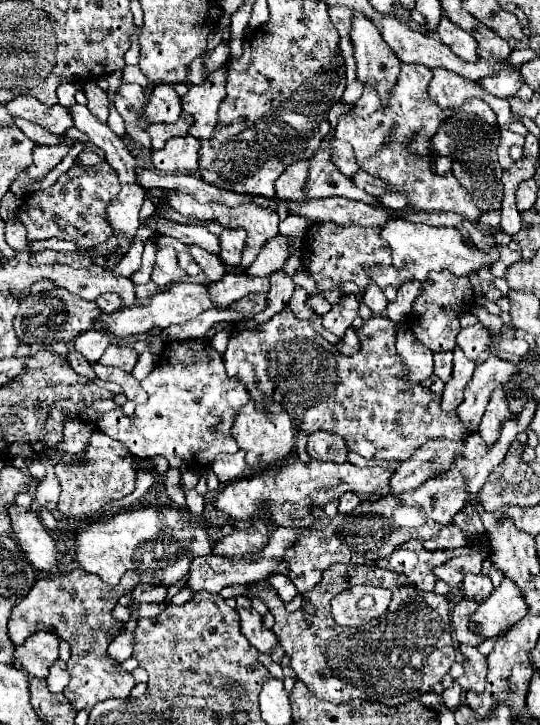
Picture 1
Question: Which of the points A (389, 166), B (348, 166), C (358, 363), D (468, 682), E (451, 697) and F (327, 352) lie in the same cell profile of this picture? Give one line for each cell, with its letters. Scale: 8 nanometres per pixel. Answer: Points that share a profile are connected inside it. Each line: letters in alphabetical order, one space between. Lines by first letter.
A
B
C F
D
E

